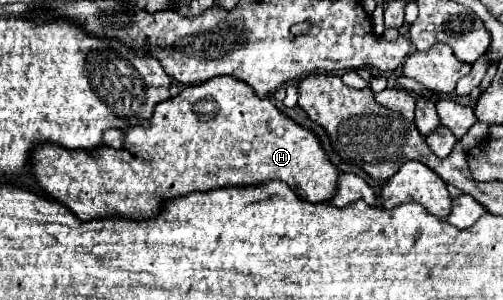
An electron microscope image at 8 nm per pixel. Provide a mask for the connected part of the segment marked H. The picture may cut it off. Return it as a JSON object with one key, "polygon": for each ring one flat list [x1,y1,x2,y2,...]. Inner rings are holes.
{"polygon":[[214,77,210,81,204,81,202,85,186,87,180,95,162,101,160,105,156,105,156,111,148,123,126,131,124,149,112,149,104,145,86,153,78,149,70,151,58,149,56,145,44,145,42,149,38,149,38,153,34,153,32,171,42,189,64,203,82,221,104,217,146,221,150,217,156,217,168,199,182,197,192,191,208,191,218,187,250,187,274,179,284,181,300,199,308,203,328,203,336,195,336,185,340,177,340,171,328,159,314,131,286,117,280,109,274,107,268,97,258,97,254,89,250,89,250,85,234,77]]}

